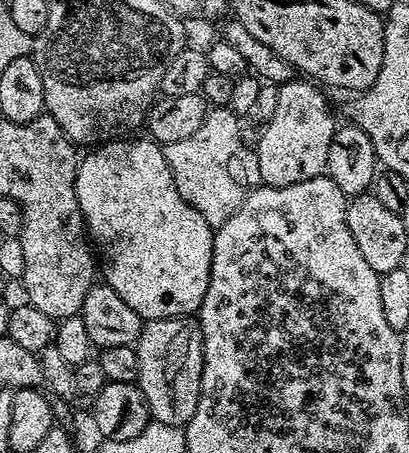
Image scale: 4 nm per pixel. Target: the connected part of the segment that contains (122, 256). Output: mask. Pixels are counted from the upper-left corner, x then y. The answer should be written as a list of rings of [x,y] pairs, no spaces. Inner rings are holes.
[[[117,138],[108,141],[107,144],[95,145],[91,150],[85,151],[88,152],[85,156],[83,153],[82,159],[76,165],[76,197],[78,198],[78,206],[84,215],[87,235],[98,253],[103,279],[112,287],[114,294],[118,294],[118,298],[122,298],[122,302],[126,302],[126,306],[130,306],[130,310],[139,314],[141,320],[147,322],[149,320],[165,320],[175,316],[192,316],[199,313],[202,298],[206,298],[206,286],[210,282],[210,266],[212,265],[214,229],[209,226],[202,213],[194,210],[194,206],[190,206],[190,202],[186,202],[186,198],[182,198],[182,194],[178,194],[178,186],[174,186],[174,174],[164,157],[164,148],[151,138],[132,139],[136,138]]]

